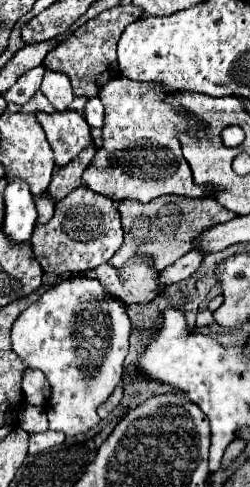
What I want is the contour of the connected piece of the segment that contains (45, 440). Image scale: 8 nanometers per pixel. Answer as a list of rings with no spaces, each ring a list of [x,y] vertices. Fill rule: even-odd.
[[[44,431],[40,435],[30,435],[30,453],[40,453],[48,447],[60,445],[64,441],[64,433],[60,431]]]

